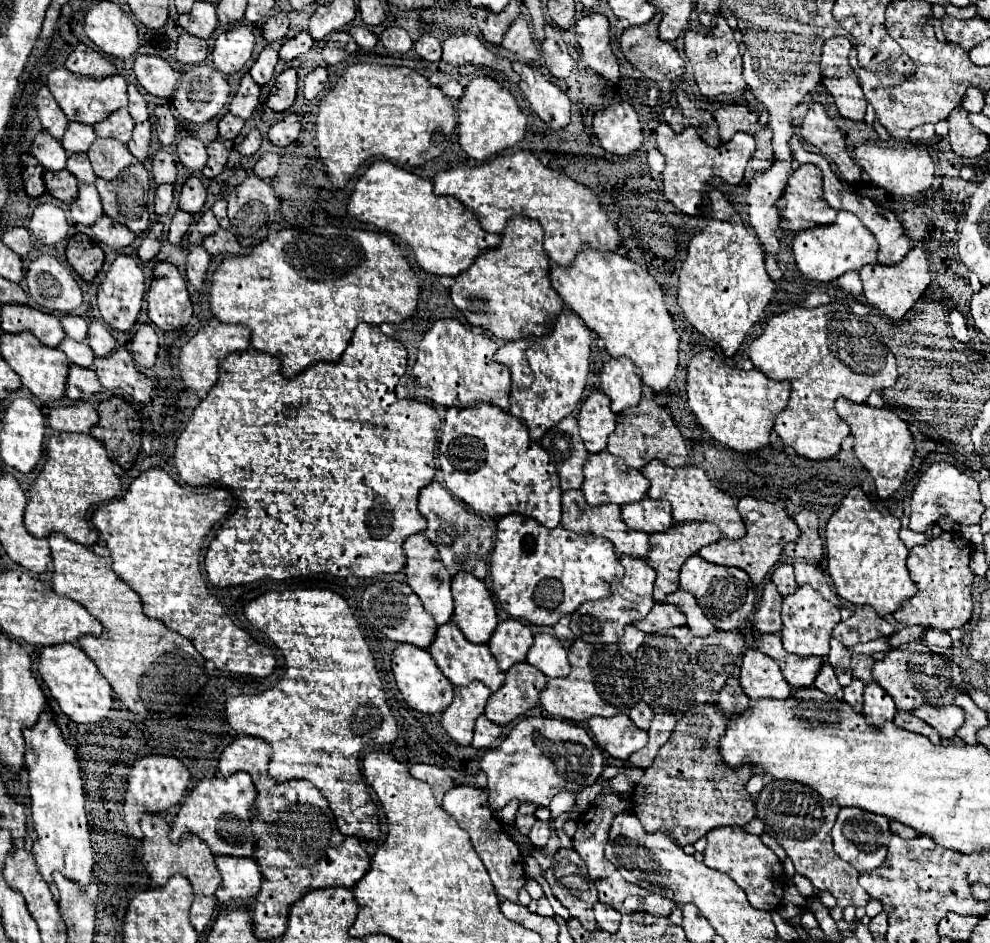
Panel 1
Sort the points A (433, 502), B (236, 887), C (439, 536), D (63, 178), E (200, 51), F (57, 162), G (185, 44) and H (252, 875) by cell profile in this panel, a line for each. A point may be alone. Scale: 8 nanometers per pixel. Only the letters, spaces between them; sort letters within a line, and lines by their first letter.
A C
B H
D
E G
F

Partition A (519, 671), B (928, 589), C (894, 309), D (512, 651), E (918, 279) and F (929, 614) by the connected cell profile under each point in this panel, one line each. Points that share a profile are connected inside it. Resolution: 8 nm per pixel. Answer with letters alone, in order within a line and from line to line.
A
B F
C E
D

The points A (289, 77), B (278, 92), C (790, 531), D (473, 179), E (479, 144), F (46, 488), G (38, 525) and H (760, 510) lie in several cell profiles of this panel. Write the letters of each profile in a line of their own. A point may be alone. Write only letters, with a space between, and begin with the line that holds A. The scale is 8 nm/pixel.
A B
C H
D
E
F G

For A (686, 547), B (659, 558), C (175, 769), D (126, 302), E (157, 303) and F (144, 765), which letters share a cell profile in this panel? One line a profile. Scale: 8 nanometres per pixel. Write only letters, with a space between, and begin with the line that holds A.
A B
C F
D
E

